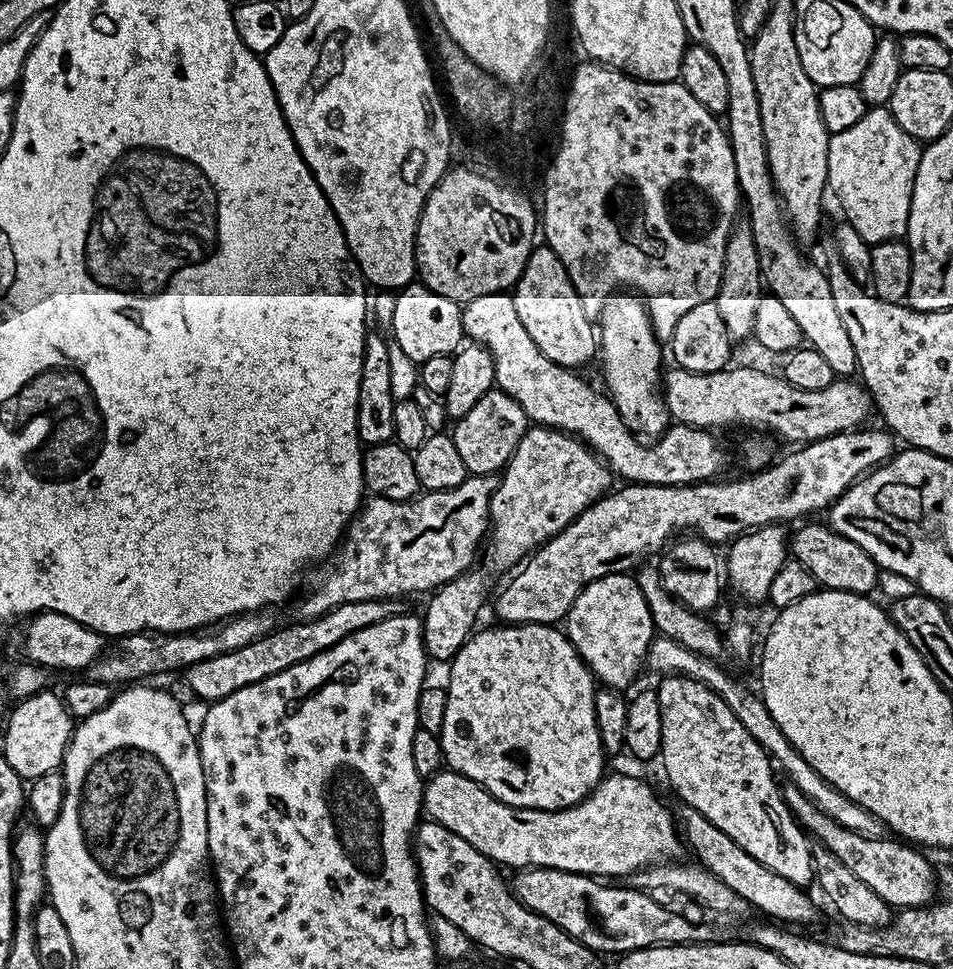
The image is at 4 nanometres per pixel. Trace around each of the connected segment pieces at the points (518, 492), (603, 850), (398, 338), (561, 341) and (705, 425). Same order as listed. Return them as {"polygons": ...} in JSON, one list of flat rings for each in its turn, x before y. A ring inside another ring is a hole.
{"polygons":[[[529,427,504,465,488,502,490,531,486,537,487,547,482,552,484,568,469,568,427,597,428,605,422,611,420,629,424,654,429,661,452,661,468,641,477,627,480,607,487,602,488,595,489,600,493,595,492,575,495,572,515,569,550,537,558,535,567,524,574,522,574,518,578,518,578,514,609,491,611,480,614,476,608,465,583,440,551,428]],[[441,770,431,777,424,786,424,806,423,811,428,812,435,823,446,826,446,830,450,830,454,834,458,834,458,838,466,838,466,842,470,842,470,846,474,846,474,850,478,850,482,854,486,854,486,858,490,858,497,865,503,866,505,869,523,870,526,868,553,868,554,870,562,870,563,872,576,872,579,876,590,876,593,878,616,878,612,876,628,876,640,871,642,868,651,868,653,864,661,862,672,862,677,859,676,856,680,852,680,844,682,848,682,836,678,831,677,821,674,819,674,812,671,812,666,805,660,801,660,796,647,784,644,780,639,780,636,776,623,776,622,773,616,772,605,775,596,784,596,788,590,793,585,800,579,800,574,806,569,808,559,808,551,812,550,810,538,810,537,808,512,808,506,802,502,802,498,798,494,798,488,791,478,782,474,782,470,778,466,778,462,774,451,770]],[[422,282,407,284,395,297,390,336,394,343,402,346,406,358,419,362,435,356,452,356,465,343,462,308,457,301,430,290]],[[533,247,510,295,522,326,526,326,526,334,534,338,534,346,538,346,538,350,542,350,542,354,546,354,550,362,564,368,580,370,583,364,594,360,598,352,597,329,586,314,579,294,568,281,566,270,552,248]],[[679,366,665,371,662,376,662,395,668,405,668,415,677,424,689,424,695,428,717,430,727,424,745,424,748,428,765,428,784,440,811,442,833,436,839,432,851,432,859,429,860,424,870,412,870,397,859,383,848,384,847,379,837,379,836,383,826,386,826,390,798,390,790,386,779,375,767,376,756,368,725,367,719,372,688,372]]]}

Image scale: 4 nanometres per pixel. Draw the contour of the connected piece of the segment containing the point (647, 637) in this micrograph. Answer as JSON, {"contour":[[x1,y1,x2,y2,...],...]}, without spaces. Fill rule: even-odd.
{"contour":[[611,572,609,576,598,578,590,582,578,594,574,606,566,617,566,635,568,641,574,645,584,664,591,670,593,677,601,685,617,690,627,689,627,684,639,674,645,663,648,648,654,639,652,615,646,606,646,598,640,589,640,581,635,575,623,572]]}

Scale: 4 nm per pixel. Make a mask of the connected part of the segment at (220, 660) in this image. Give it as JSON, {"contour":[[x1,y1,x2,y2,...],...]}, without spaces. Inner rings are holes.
{"contour":[[400,598,339,604,313,620,302,618,298,624,288,624,285,628,273,627,271,632,238,650,220,652,214,658,190,664,182,678,201,701,221,700,234,694,234,690,242,690,242,686,254,686,254,682,262,682,262,678,270,678,270,674,282,674,282,670,290,670,290,666,322,654,342,642,342,638,350,638,358,630,366,630,366,626,374,626,378,622,386,622,392,616,401,615,405,611,404,604,405,601]]}

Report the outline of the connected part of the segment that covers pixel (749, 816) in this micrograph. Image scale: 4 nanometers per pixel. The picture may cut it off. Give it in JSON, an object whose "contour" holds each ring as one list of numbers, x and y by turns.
{"contour":[[685,676,679,677,675,684,676,696,664,694,660,697,660,705,662,706,662,746,660,747,659,759,661,761,664,760,664,772,668,775,668,780,672,783,673,790,684,799,683,803,687,807,698,810,714,826,718,826,718,830,722,830,722,834,734,838,734,842,738,842,738,846,742,846,742,850,746,850,746,854,750,854,750,858,762,862,762,866,774,870,774,874,782,874,782,878,786,878,790,882,801,886,808,886,808,883,812,884,814,880,812,844,804,829,796,823,796,818,792,815,792,811,788,809,788,804,784,801,782,795,781,785,776,785,776,776,772,773,774,764,768,753,765,752,762,745,754,742,754,738,750,738,746,726,742,726,742,722,738,722,738,718,734,718,734,710,730,710,730,706,726,706,726,702,722,702,722,698,715,696,705,684,700,684,697,680,691,680]]}

